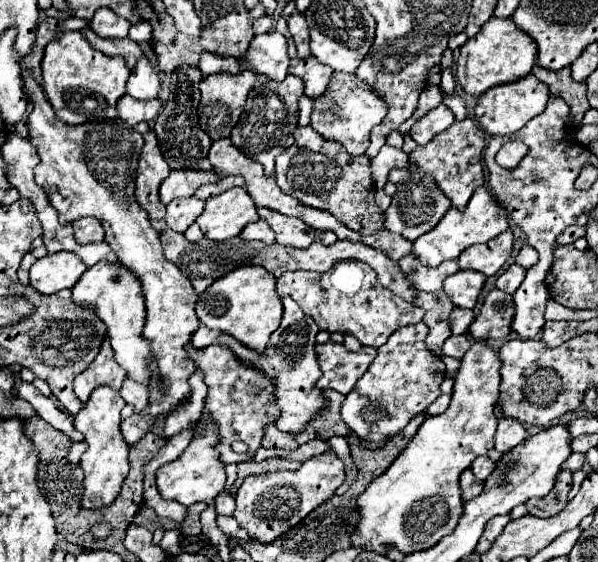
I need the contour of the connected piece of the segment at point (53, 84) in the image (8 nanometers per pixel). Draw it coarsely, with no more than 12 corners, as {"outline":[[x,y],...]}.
{"outline":[[63,32],[41,62],[59,120],[115,118],[129,68]]}

